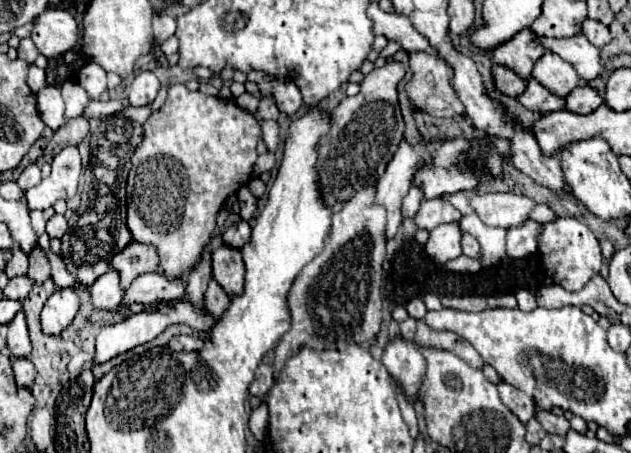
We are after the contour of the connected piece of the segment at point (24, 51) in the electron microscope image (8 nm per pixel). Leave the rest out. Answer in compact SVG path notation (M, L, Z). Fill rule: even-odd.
M23 38L23 40L21 40L21 46L17 48L17 56L19 56L21 60L25 60L27 64L33 64L35 58L39 56L39 50L35 48L35 44L33 44L31 38Z

